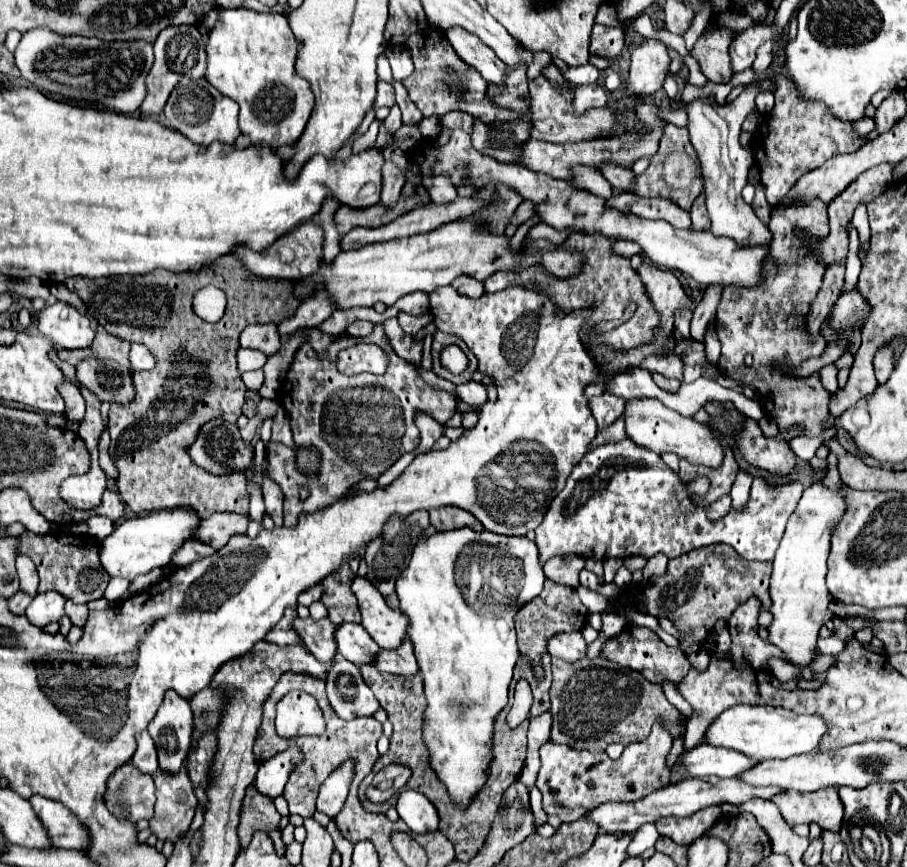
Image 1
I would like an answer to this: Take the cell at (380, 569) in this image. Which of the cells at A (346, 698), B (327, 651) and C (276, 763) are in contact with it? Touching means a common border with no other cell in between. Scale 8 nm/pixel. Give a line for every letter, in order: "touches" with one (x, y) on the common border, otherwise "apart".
A: apart
B: apart
C: apart

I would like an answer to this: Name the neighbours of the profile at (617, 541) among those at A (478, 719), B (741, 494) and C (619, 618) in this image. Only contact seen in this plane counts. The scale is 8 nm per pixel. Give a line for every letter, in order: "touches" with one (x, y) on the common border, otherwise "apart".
A: touches (538, 551)
B: touches (748, 499)
C: apart

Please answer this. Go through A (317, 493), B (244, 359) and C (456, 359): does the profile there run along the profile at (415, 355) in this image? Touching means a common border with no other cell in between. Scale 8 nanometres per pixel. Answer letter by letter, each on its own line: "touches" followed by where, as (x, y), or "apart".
A: touches (393, 351)
B: apart
C: apart

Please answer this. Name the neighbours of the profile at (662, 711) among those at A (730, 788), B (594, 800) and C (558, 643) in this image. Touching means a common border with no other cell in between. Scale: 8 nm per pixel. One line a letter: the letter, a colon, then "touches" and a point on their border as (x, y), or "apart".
A: apart
B: touches (651, 731)
C: touches (568, 660)

